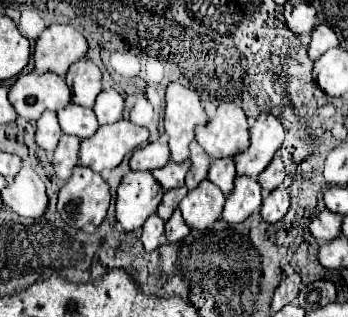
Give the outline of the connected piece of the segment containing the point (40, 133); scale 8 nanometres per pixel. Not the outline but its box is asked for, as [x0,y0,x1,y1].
[36,111,62,153]

